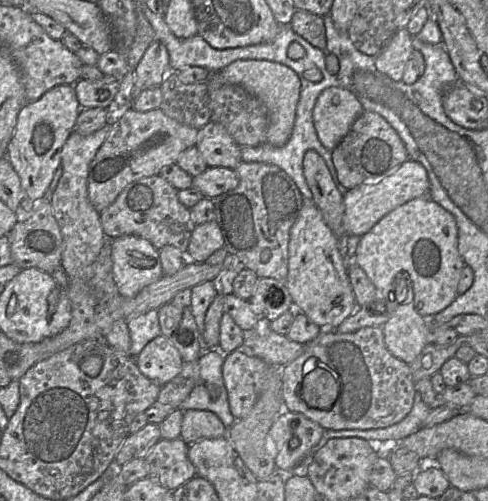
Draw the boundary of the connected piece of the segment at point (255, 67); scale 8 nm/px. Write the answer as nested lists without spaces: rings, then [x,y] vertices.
[[[256,59],[236,60],[218,72],[229,83],[243,87],[264,105],[268,119],[264,143],[274,147],[284,146],[293,130],[300,95],[301,84],[298,75],[281,63]]]

